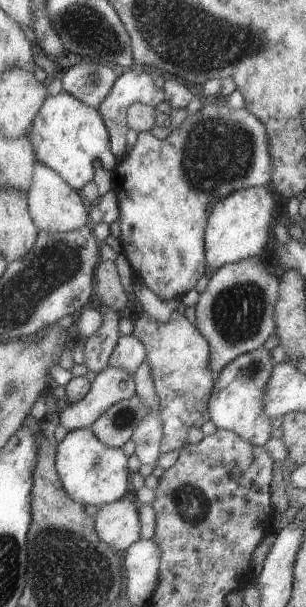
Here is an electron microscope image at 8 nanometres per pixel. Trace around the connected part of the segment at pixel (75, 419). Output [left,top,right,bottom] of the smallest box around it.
[57,366,135,433]

